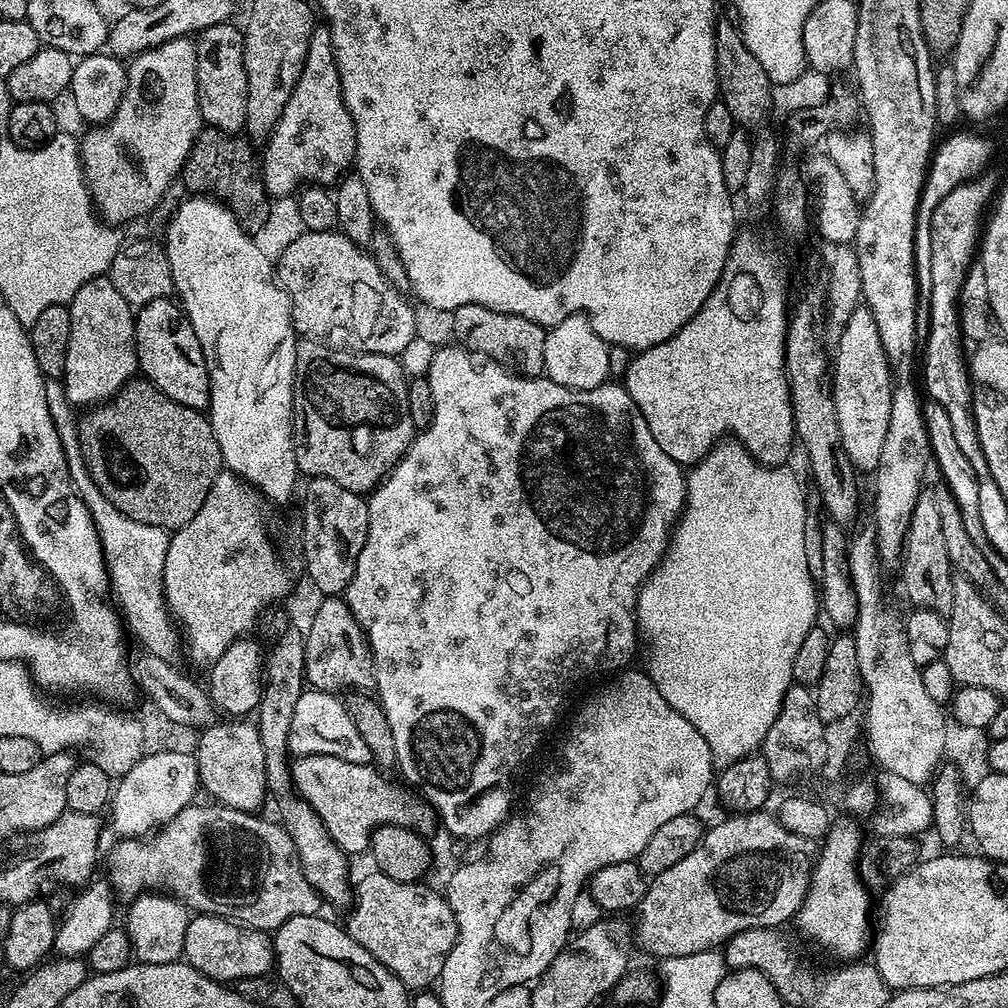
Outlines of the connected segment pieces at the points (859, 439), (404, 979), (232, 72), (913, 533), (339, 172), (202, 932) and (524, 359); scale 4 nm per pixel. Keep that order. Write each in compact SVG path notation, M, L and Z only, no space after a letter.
M861 306L850 314L850 322L835 341L836 358L830 364L830 387L836 407L841 446L854 469L875 473L882 458L882 446L886 443L886 430L890 426L890 400L892 398L892 371L882 350L882 338L878 338L878 322L867 306Z
M372 870L354 888L354 897L346 927L348 933L374 958L382 962L387 969L410 990L424 990L433 985L442 972L448 952L456 944L457 920L450 910L447 899L421 883L404 883L388 875Z
M235 23L215 24L204 29L195 37L196 42L196 93L198 94L198 110L200 111L201 121L207 127L216 128L219 132L239 133L246 122L246 98L248 97L248 83L246 82L246 66L244 65L244 34L239 27L235 28Z
M921 494L914 506L908 537L904 540L903 564L904 573L900 580L904 583L909 605L934 610L939 616L947 617L950 606L954 606L954 569L950 554L946 554L946 541L942 535L942 521L935 495Z
M327 26L313 28L298 86L294 86L290 102L286 102L286 110L282 110L282 118L278 118L272 135L266 141L266 147L268 149L265 150L264 156L262 152L262 175L264 188L272 198L288 196L292 191L293 195L305 186L335 185L353 167L356 158L356 127L342 98L332 35Z
M196 914L186 926L183 959L203 976L221 982L235 982L246 978L267 976L274 968L274 940L259 928L250 928L223 916Z
M467 304L458 306L453 312L452 335L457 345L469 352L493 360L513 374L522 376L544 376L545 345L547 331L538 322L522 318L518 314L499 312L486 306Z

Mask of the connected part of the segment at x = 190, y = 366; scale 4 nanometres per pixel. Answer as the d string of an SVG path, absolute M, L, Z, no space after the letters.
M175 299L151 301L135 313L136 363L139 371L162 394L184 408L207 409L210 402L210 378L198 334L190 326L184 309Z

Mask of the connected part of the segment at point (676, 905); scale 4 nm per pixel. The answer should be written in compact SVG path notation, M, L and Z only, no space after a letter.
M768 810L759 812L742 812L729 815L729 820L724 820L721 824L709 827L700 840L700 844L682 862L674 862L670 870L666 870L662 875L655 877L649 883L648 893L642 898L638 909L640 917L636 920L636 940L648 952L657 952L660 958L670 956L692 955L695 952L702 952L708 949L719 949L727 944L729 938L738 934L742 930L751 928L780 928L784 923L791 921L796 913L800 911L804 904L804 899L808 893L808 883L812 881L812 870L814 867L814 844L813 841L802 838L798 834L790 834L786 826L782 826L775 815L772 816Z

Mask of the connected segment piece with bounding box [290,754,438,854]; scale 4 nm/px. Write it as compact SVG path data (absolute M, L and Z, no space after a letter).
M310 754L309 756L295 757L291 761L290 767L292 769L292 787L296 795L315 810L318 818L322 818L330 838L345 854L360 852L363 848L365 851L372 833L383 824L396 824L398 827L411 828L412 831L421 834L429 834L428 832L438 828L436 810L427 800L411 791L409 791L410 793L403 792L384 777L387 775L381 769L371 763L355 764L326 754Z

